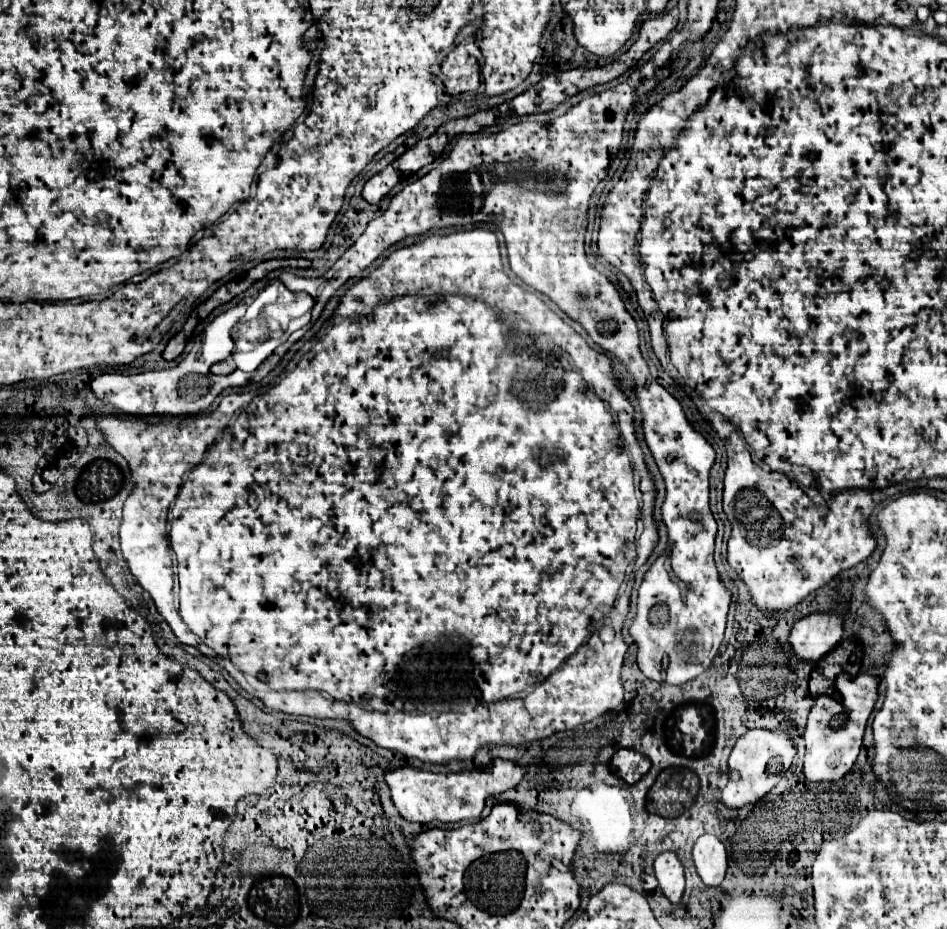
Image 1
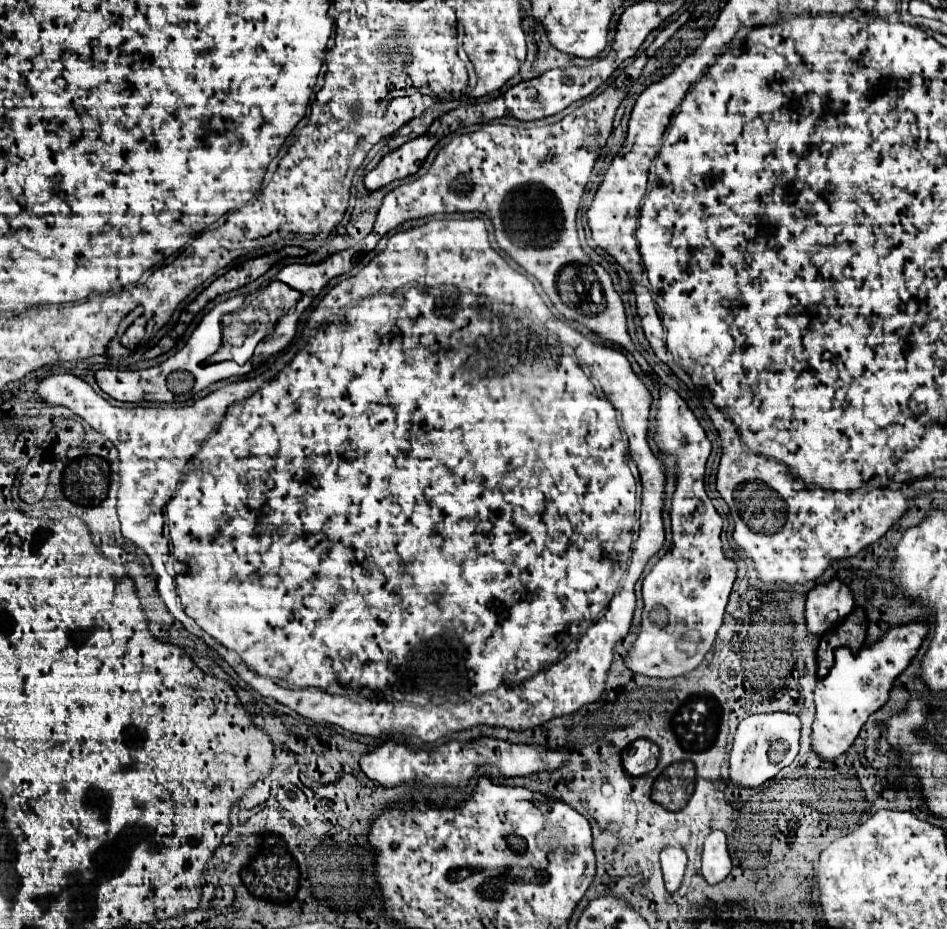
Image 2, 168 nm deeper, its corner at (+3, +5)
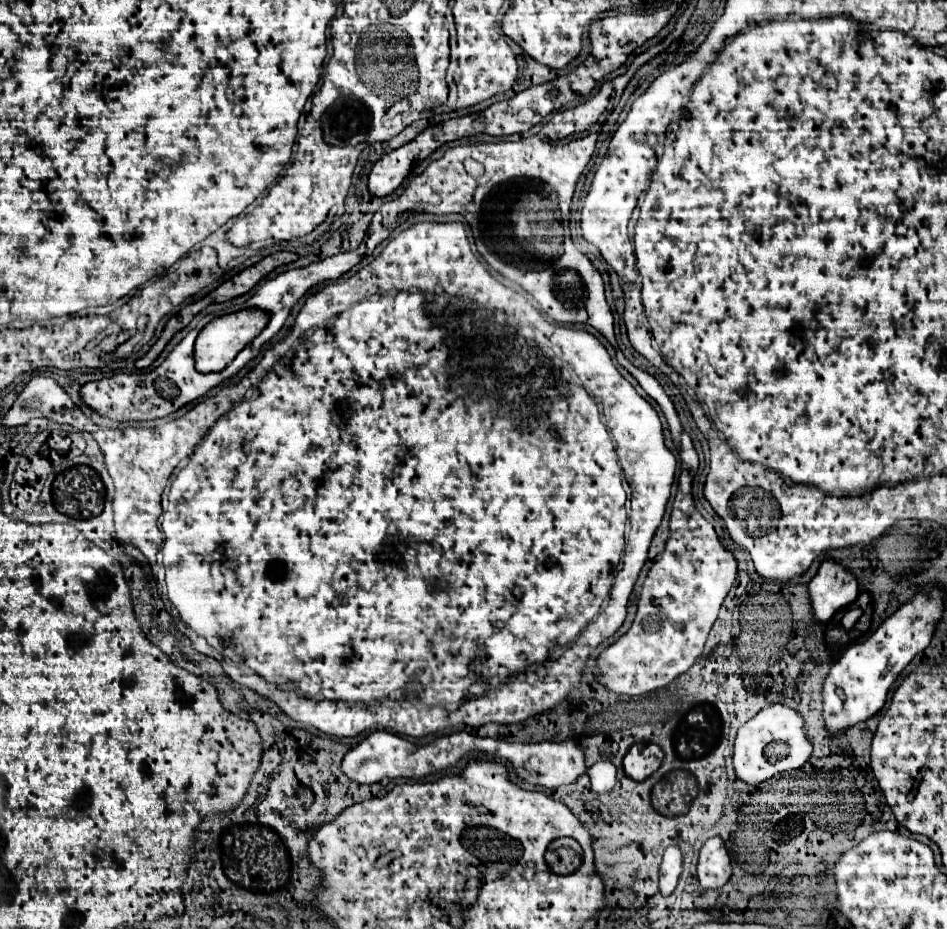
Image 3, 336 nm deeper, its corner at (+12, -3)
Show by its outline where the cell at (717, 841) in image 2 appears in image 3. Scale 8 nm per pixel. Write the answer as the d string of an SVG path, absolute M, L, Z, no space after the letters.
M708 838L700 848L698 860L698 880L702 888L722 888L732 874L730 856L726 852L724 842L716 838Z

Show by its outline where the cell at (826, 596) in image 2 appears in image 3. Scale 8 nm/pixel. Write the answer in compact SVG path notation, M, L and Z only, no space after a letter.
M824 560L818 574L808 584L810 604L814 620L828 622L840 608L852 604L858 598L858 584L848 570L836 566L832 560Z

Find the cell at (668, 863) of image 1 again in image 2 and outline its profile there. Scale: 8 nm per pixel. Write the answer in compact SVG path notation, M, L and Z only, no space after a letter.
M681 846L665 848L661 852L661 866L663 866L663 878L665 878L665 888L669 892L675 892L681 886L683 872L687 864L687 854Z

